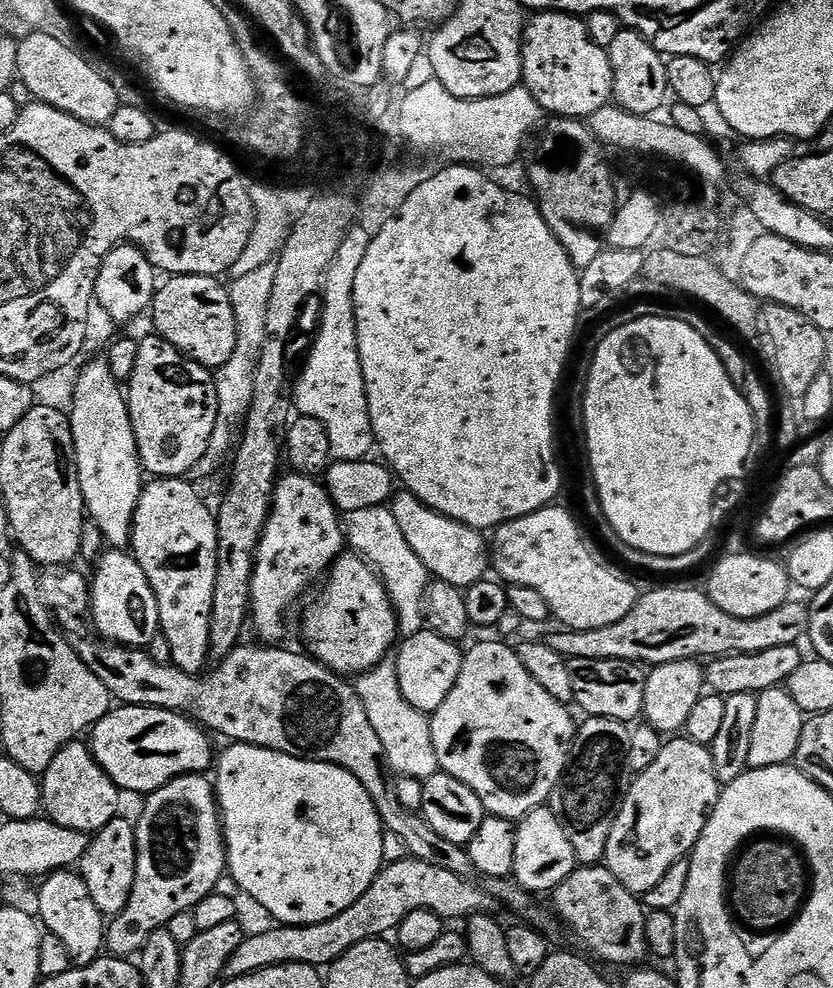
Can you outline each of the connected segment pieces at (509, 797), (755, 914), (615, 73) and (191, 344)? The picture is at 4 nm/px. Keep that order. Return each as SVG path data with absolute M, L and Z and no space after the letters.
M484 640L464 652L462 670L458 682L454 682L454 690L446 694L446 702L442 702L430 716L434 754L438 754L440 771L458 778L458 782L470 786L470 790L478 794L487 815L518 822L530 810L549 803L557 782L568 769L578 724L568 713L569 705L558 702L554 694L542 690L542 686L530 678L515 647L507 648L499 644L504 642L496 640Z
M772 839L756 841L744 849L736 882L737 908L744 922L765 927L786 918L786 911L796 907L805 894L806 875L801 861L791 849Z
M622 30L614 43L606 49L612 67L612 94L615 103L627 112L639 116L655 117L660 107L670 100L668 90L668 66L665 57L638 32Z
M172 276L159 285L156 297L152 299L150 317L156 323L155 331L170 346L174 346L182 354L186 354L194 362L210 369L217 369L234 354L236 346L236 322L231 298L228 296L229 289L215 276Z

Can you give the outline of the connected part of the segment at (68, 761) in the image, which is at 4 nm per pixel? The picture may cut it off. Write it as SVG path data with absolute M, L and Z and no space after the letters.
M84 742L67 744L42 773L42 808L47 819L58 826L95 834L117 819L122 793L92 757L91 747Z

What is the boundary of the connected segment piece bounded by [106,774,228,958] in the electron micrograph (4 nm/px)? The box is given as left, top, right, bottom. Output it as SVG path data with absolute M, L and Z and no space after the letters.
M204 774L179 776L166 786L147 797L140 820L136 826L136 873L134 890L126 910L111 917L106 924L106 948L111 955L132 958L140 947L154 934L154 930L165 927L176 914L191 912L204 896L216 891L218 878L226 874L228 866L228 846L224 842L224 825L220 822L220 805L216 803L213 781Z

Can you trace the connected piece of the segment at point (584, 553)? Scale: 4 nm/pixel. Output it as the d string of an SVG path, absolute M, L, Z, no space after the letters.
M549 506L534 514L526 514L522 518L514 518L510 522L495 529L490 540L490 564L495 575L505 585L529 587L542 594L546 600L551 615L560 619L565 629L574 631L594 631L626 618L630 610L634 610L638 599L638 591L624 576L619 576L608 564L603 564L594 553L588 549L584 536L580 533L580 524L564 508Z

